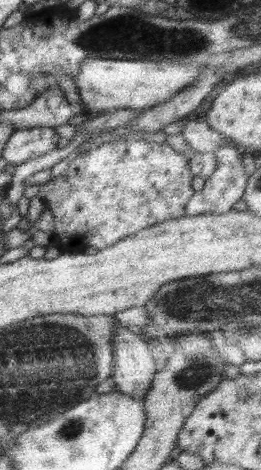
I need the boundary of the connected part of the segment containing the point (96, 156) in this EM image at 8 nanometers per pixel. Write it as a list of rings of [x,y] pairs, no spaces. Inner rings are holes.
[[[144,139],[117,141],[94,147],[74,157],[70,167],[60,177],[52,178],[40,185],[38,196],[53,216],[56,234],[64,252],[78,253],[87,247],[97,250],[113,246],[121,239],[154,225],[186,216],[185,205],[195,191],[191,187],[193,178],[188,158],[172,150],[166,143],[154,143]]]

